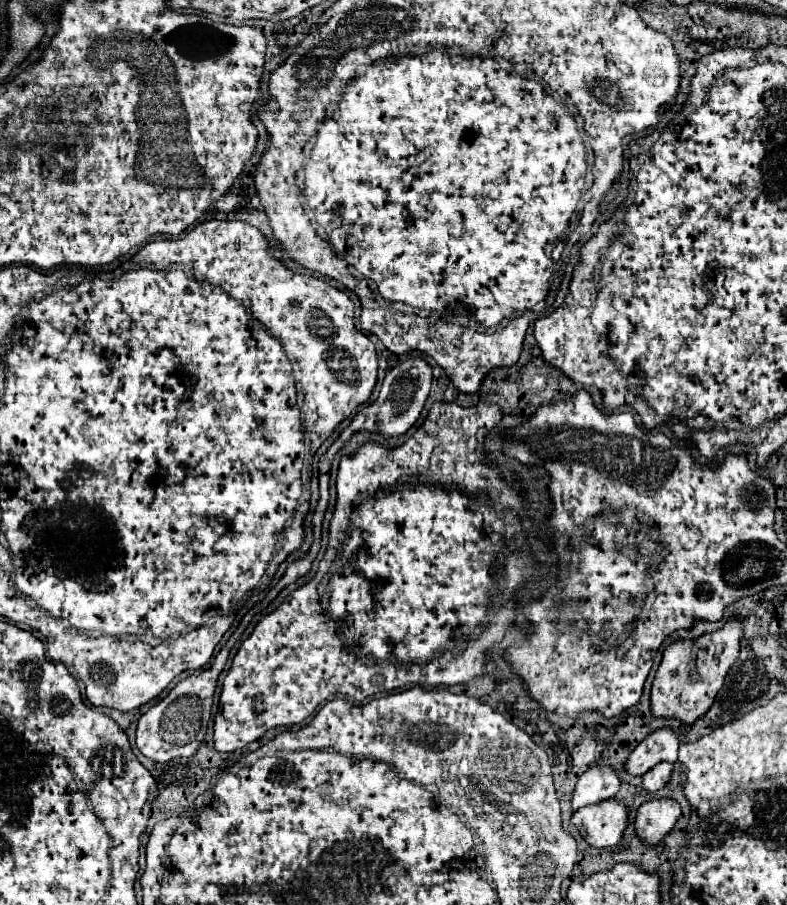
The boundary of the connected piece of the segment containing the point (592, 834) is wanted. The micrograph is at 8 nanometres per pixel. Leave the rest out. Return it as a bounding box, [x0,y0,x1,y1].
[571,800,627,848]

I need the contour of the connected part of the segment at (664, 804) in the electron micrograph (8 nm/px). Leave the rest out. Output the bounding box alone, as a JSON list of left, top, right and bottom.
[633,800,681,848]

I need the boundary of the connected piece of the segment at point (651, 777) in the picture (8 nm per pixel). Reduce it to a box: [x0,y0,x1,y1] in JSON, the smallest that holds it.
[643,762,673,792]

